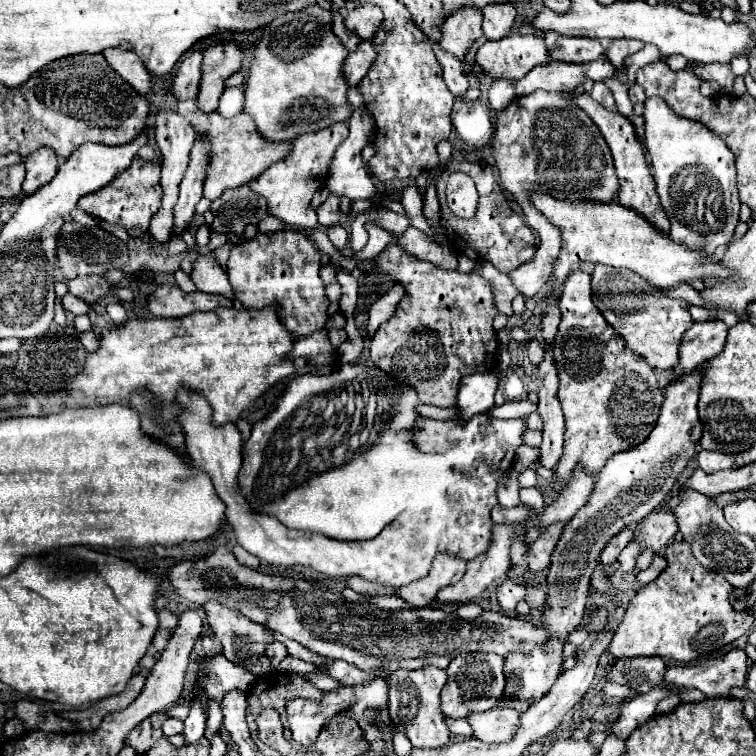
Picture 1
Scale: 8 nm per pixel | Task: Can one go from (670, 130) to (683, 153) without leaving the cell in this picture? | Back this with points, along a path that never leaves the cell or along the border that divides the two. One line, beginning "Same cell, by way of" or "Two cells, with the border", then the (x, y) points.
Same cell, by way of (677, 139)

